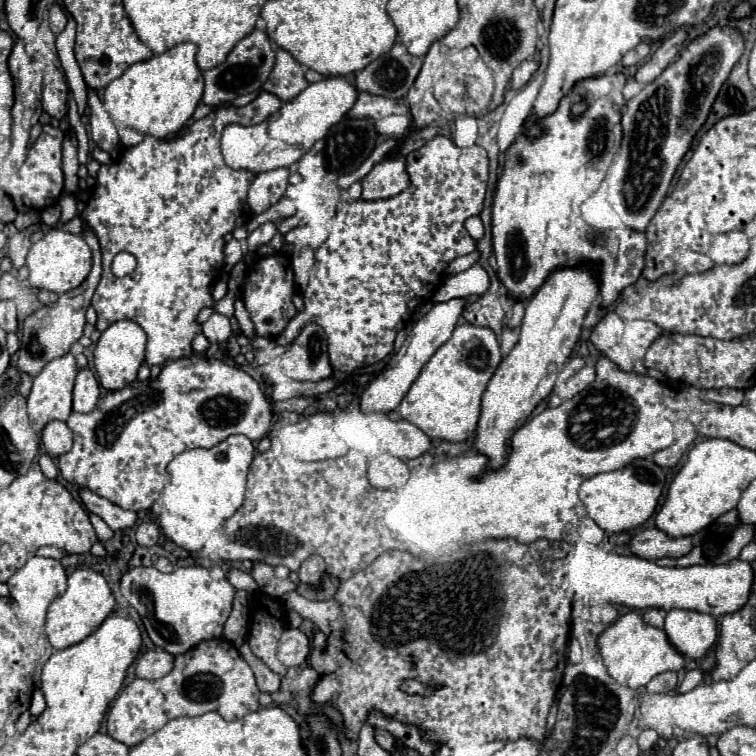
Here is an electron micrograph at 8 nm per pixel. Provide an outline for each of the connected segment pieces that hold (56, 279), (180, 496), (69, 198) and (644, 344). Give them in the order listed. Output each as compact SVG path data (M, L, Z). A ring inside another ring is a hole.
M56 226L56 228L50 228L42 236L42 240L38 240L30 246L26 266L30 270L28 282L34 288L64 294L84 282L84 278L88 276L88 272L92 268L92 252L90 252L88 244L82 240L82 236L70 234L70 232Z
M242 434L228 436L212 448L192 448L178 454L168 464L170 484L160 496L162 512L158 520L162 532L184 550L200 550L208 536L242 506L252 458L254 446Z
M64 194L60 198L60 208L62 208L60 222L70 222L74 216L78 216L78 212L76 212L76 200L74 200L72 194Z
M626 320L624 322L624 334L622 334L622 344L628 348L632 360L642 360L648 346L656 336L662 334L662 328L646 322L646 320Z

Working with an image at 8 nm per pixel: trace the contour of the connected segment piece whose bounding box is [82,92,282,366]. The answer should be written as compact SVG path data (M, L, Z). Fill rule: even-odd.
M260 92L250 104L236 108L236 106L220 106L214 108L208 116L194 120L188 124L186 132L180 136L172 136L168 140L158 140L154 136L144 136L138 146L128 148L122 158L98 170L96 176L96 192L88 202L88 210L82 212L82 220L92 226L98 234L100 248L102 248L102 280L96 288L92 298L92 306L98 314L96 330L106 330L112 322L130 318L138 322L144 332L148 334L148 352L146 364L164 364L170 358L184 358L192 354L192 340L196 334L202 332L202 326L196 322L198 312L204 306L212 306L214 300L210 296L210 286L216 280L218 272L224 264L224 234L232 232L234 228L246 222L246 194L250 186L252 172L232 170L224 164L220 152L220 136L226 124L260 124L278 112L282 100L270 92ZM118 252L130 252L136 256L138 266L132 274L124 278L116 278L110 270L112 258Z

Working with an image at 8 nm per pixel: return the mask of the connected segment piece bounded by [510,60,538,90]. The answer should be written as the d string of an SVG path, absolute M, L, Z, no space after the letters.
M524 60L512 74L512 80L510 80L510 86L512 89L518 90L532 78L532 74L536 72L538 68L538 62L534 60Z

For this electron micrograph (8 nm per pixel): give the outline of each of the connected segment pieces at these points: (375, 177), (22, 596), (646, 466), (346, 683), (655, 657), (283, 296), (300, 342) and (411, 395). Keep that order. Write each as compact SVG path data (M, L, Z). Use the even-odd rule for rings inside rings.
M400 152L390 154L378 162L362 178L362 198L364 200L386 200L410 186L410 176L406 172L406 158Z
M34 556L30 558L20 570L16 570L10 580L8 580L8 588L10 588L10 596L12 600L18 602L20 610L24 610L24 620L28 620L28 624L42 628L44 620L46 620L46 610L52 604L52 600L60 594L64 594L67 589L67 574L58 560L52 558L40 558Z
M638 458L620 470L596 474L582 482L580 500L588 516L606 532L624 532L644 524L656 510L658 498L666 484L664 470L652 458Z
M512 538L496 540L496 542L484 540L484 542L476 542L472 546L464 546L460 552L454 552L452 556L444 556L442 560L436 560L432 564L422 562L418 568L412 568L412 570L404 570L402 560L394 558L394 550L384 552L368 568L364 568L364 570L356 572L354 576L350 576L348 580L340 582L340 586L334 594L334 600L340 606L344 626L336 632L336 636L328 636L326 650L324 650L324 654L328 654L328 656L332 656L332 652L334 652L334 660L338 666L334 672L320 676L318 684L314 686L314 690L310 694L310 700L314 704L334 704L344 718L344 734L350 740L358 738L358 732L366 724L370 710L378 710L388 718L394 718L398 722L420 728L426 736L430 736L432 742L438 742L440 746L442 744L449 747L459 746L461 740L460 745L462 745L463 736L456 736L456 734L470 734L484 742L494 742L494 740L514 742L518 738L532 738L542 746L546 740L546 718L548 718L550 706L554 704L556 692L562 684L562 672L566 668L566 642L570 640L570 608L572 608L570 602L572 602L572 598L560 586L562 586L562 576L566 572L566 558L568 558L570 550L572 550L570 544L550 542L550 540L536 540L532 544L520 544ZM406 680L418 680L418 682L426 684L430 688L428 696L404 692L402 684Z
M628 612L620 616L612 626L608 626L596 642L598 654L602 656L602 662L608 670L608 674L626 688L642 688L660 672L666 670L682 670L684 668L684 656L676 652L676 648L668 642L664 630L652 628L650 624L644 624L642 616L638 612Z
M264 256L260 258L248 272L244 290L242 290L242 302L254 322L256 334L264 338L276 338L286 324L296 316L296 308L292 304L292 296L296 292L294 286L294 272L290 268L290 260L284 256Z
M306 324L278 358L282 372L292 380L318 382L332 376L324 330L318 324Z
M458 324L452 338L442 344L436 354L422 366L418 378L402 398L400 406L390 412L396 420L408 420L418 426L430 440L464 442L478 426L480 400L488 380L494 376L502 360L500 344L492 328Z

